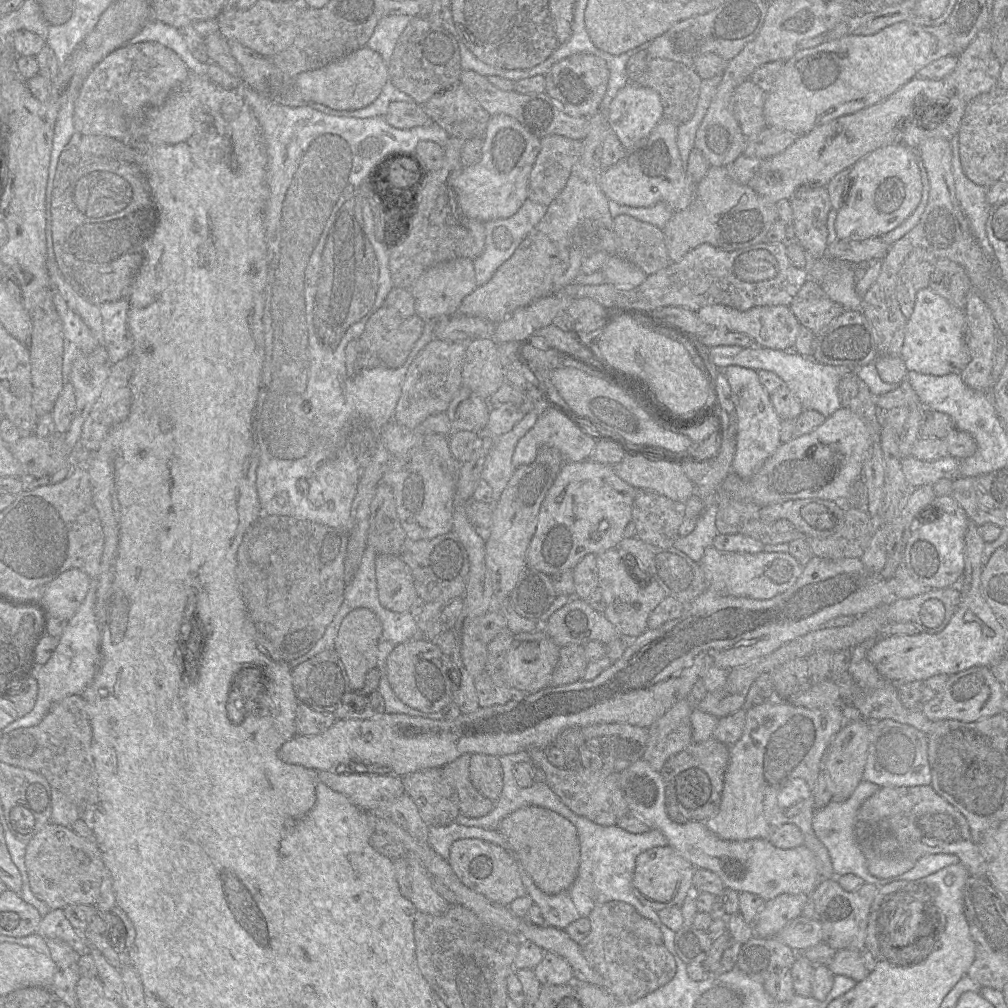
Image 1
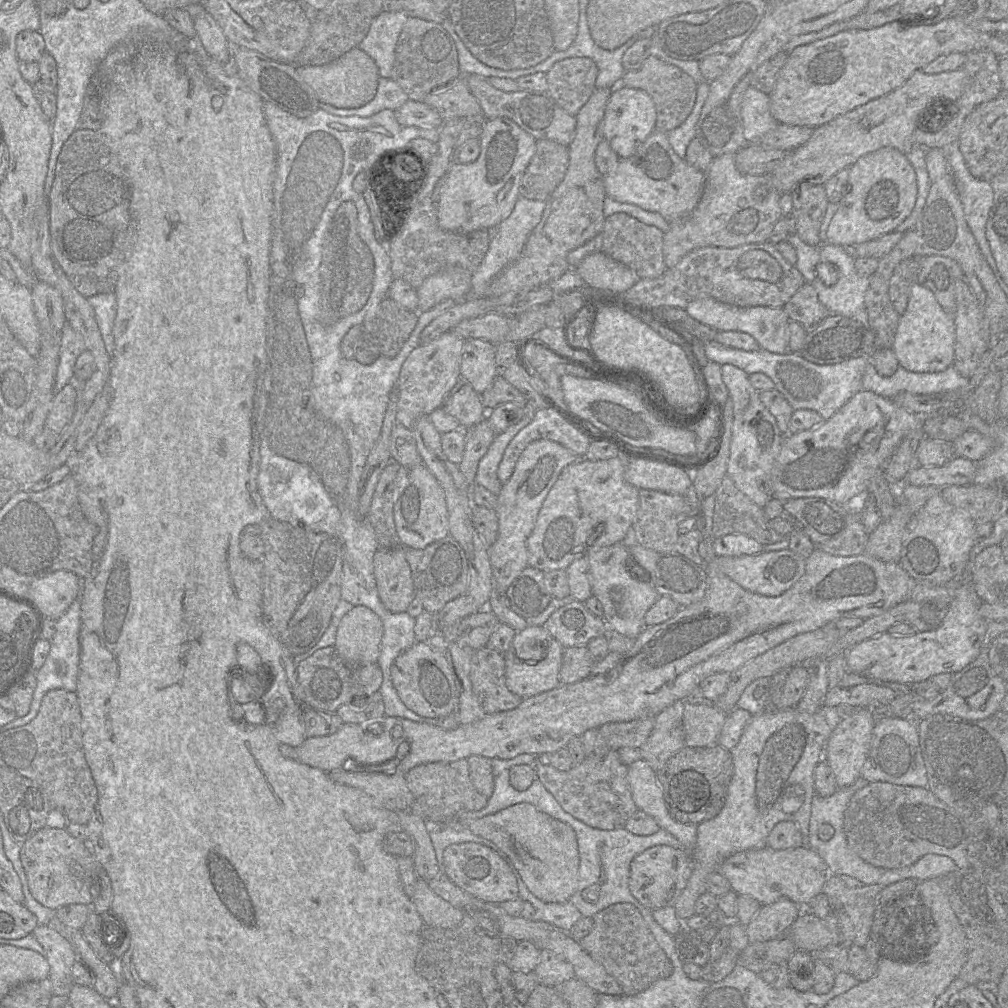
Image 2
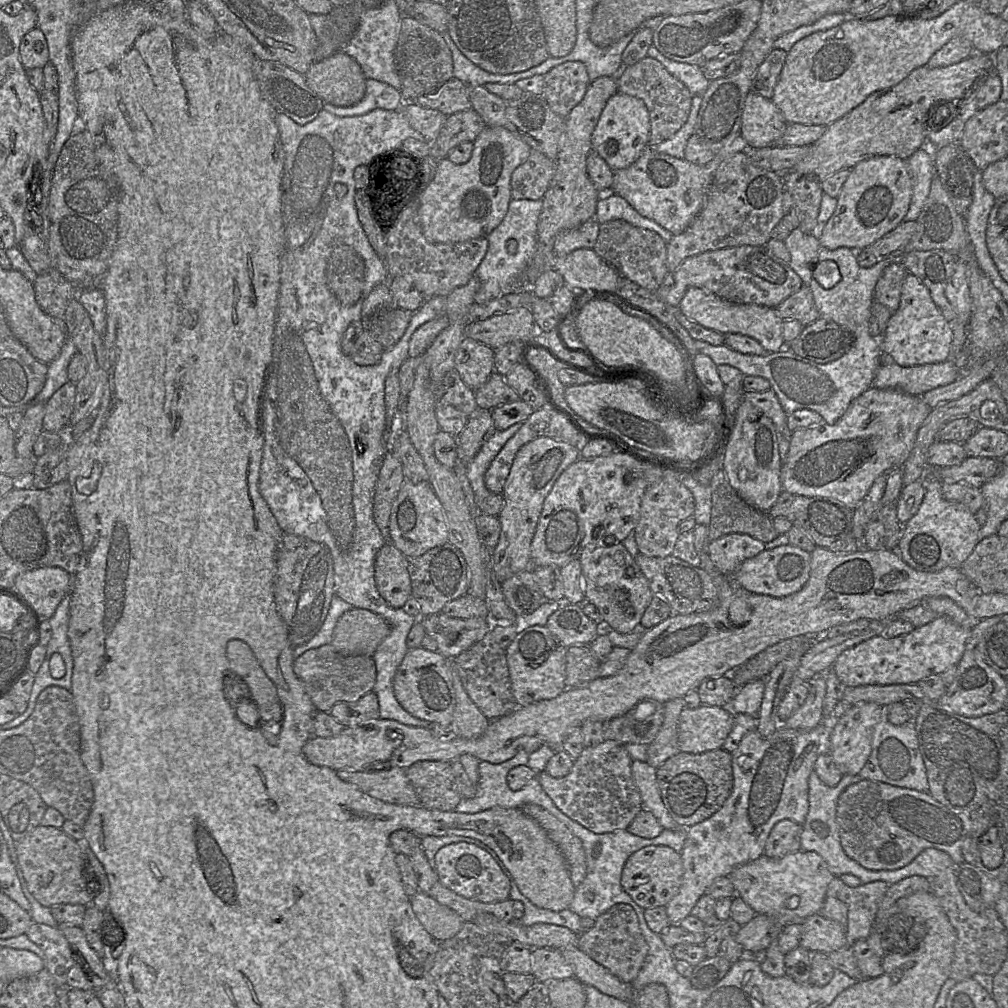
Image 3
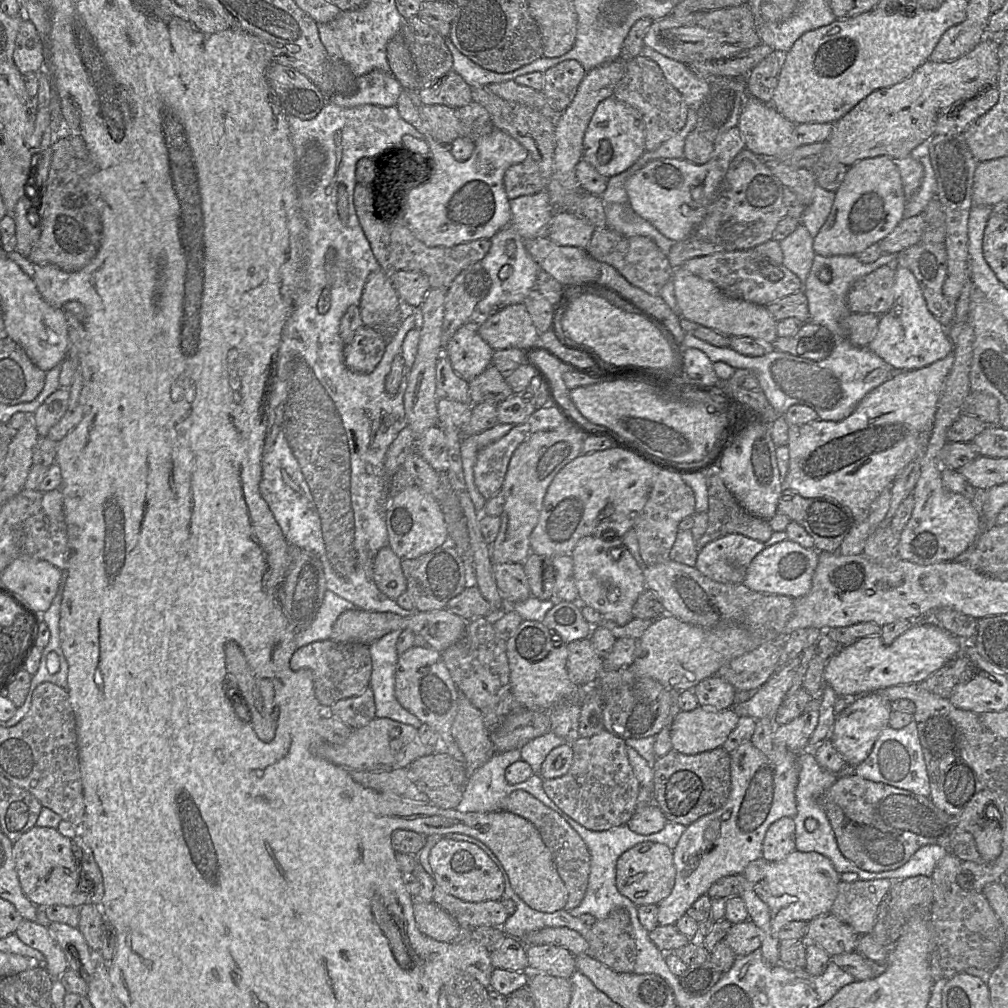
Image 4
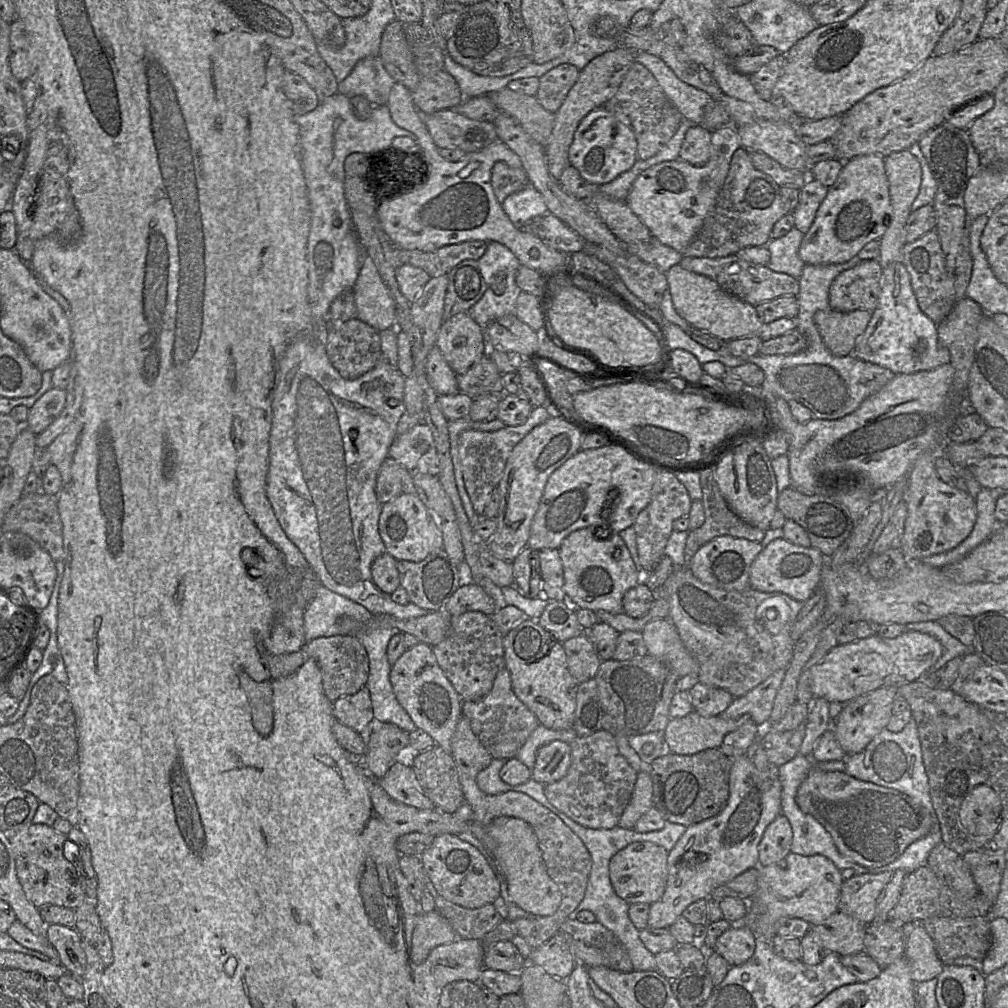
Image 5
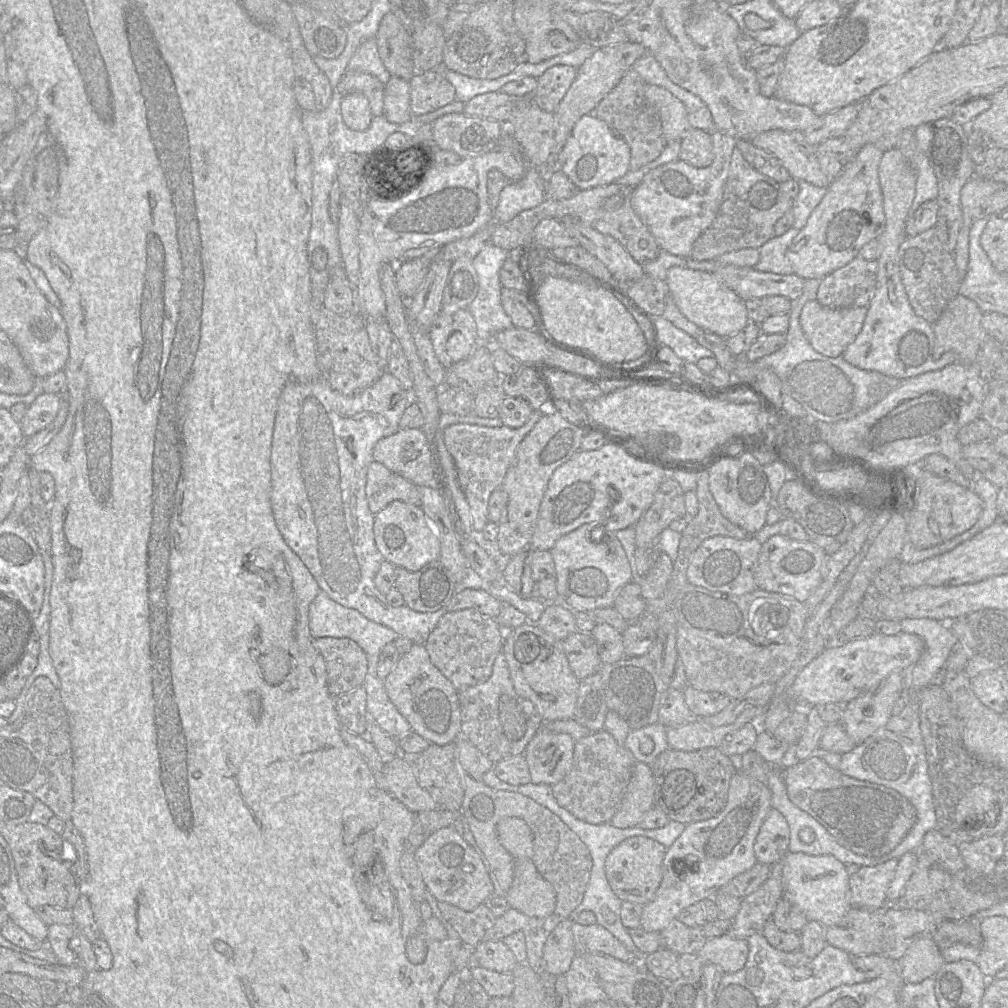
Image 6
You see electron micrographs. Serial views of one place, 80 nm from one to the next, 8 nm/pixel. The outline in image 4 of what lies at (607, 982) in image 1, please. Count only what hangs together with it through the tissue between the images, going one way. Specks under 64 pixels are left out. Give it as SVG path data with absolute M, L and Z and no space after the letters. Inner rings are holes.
M624 908L612 910L609 915L602 920L597 920L590 931L584 936L589 947L587 954L603 963L617 973L633 973L637 948L633 938L632 925L629 913Z

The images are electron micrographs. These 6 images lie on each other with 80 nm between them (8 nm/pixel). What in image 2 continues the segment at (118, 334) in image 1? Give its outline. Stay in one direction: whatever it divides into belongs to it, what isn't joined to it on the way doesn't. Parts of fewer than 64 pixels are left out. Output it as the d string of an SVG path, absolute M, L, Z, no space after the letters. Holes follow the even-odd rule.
M115 293L97 294L88 297L87 300L94 309L106 351L111 358L114 352L113 325L117 312Z

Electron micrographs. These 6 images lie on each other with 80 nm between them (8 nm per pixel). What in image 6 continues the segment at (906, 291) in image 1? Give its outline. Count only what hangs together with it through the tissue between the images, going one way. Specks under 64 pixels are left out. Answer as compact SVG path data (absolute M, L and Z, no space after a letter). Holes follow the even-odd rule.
M856 256L844 267L838 268L821 279L816 301L827 308L868 307L876 288L878 260Z

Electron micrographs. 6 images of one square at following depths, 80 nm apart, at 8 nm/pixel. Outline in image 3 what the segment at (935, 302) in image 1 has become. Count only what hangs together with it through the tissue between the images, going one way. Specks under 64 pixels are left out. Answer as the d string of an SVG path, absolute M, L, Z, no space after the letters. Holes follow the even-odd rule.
M908 273L902 284L899 307L879 339L882 353L902 367L938 364L948 360L952 340L951 325L933 302L929 290Z

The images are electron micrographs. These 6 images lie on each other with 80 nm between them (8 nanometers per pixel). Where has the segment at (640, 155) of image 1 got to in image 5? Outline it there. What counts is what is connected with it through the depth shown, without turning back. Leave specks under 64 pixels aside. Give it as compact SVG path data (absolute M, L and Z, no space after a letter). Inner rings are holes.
M734 125L711 133L711 155L704 166L693 166L676 159L653 165L633 182L626 203L649 229L652 237L678 252L691 242L713 209L729 170L733 153L741 147L741 138Z

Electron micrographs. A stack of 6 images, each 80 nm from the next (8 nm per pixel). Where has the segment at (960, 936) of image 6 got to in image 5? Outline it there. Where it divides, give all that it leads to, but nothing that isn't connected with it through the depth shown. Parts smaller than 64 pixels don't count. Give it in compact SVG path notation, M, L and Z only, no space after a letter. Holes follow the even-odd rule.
M940 916L930 917L922 922L944 965L952 965L960 957L982 961L992 946L989 923L987 916Z

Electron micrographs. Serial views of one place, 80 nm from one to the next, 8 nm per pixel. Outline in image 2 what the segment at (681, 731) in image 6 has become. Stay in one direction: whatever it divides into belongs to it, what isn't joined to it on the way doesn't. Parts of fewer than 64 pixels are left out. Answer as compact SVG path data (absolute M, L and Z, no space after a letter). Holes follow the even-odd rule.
M712 703L698 705L685 704L683 730L685 746L707 747L718 744L718 737L726 721L727 714Z

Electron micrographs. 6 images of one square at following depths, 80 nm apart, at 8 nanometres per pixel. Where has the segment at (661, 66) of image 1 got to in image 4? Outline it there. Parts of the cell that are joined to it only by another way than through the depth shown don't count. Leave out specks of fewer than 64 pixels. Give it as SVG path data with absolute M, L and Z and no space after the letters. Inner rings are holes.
M642 55L626 64L623 77L615 87L613 97L635 108L645 125L645 150L653 151L662 143L675 136L685 125L688 106L680 92L664 77L659 65Z

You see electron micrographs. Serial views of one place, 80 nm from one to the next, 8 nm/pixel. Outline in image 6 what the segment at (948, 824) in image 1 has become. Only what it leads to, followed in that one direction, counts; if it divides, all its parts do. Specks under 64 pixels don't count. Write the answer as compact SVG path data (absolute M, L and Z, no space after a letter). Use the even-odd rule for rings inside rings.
M817 751L814 755L810 756L806 760L798 761L788 767L781 767L779 768L779 770L784 780L784 783L787 789L787 794L790 801L794 805L796 805L799 809L811 815L818 823L820 823L831 834L831 836L838 842L838 844L840 844L842 847L860 856L882 857L886 854L889 854L901 843L901 841L905 838L905 836L909 833L909 831L912 829L912 827L916 823L917 812L916 812L915 807L900 793L879 784L857 780L857 779L844 775L838 769L831 768L829 765L827 765L820 758L819 751Z

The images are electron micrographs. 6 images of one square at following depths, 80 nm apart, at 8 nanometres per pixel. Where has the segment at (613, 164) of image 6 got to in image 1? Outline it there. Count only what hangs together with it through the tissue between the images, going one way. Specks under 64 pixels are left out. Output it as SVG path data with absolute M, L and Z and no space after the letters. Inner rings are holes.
M628 82L617 92L606 114L610 129L625 150L647 138L663 120L658 93L632 82Z

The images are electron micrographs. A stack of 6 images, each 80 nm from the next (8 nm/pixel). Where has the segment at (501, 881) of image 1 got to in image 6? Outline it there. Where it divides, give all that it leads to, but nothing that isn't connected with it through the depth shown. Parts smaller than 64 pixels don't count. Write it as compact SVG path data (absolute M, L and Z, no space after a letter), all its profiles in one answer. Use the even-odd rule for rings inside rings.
M453 826L435 831L413 854L427 891L437 901L471 911L494 892L481 858Z

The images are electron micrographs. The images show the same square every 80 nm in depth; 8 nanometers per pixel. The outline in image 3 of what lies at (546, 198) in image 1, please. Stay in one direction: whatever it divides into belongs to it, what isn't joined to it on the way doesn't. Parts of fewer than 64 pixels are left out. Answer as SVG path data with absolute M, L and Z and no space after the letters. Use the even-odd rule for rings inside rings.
M532 149L527 160L512 173L510 182L512 199L542 199L555 172L556 161Z

